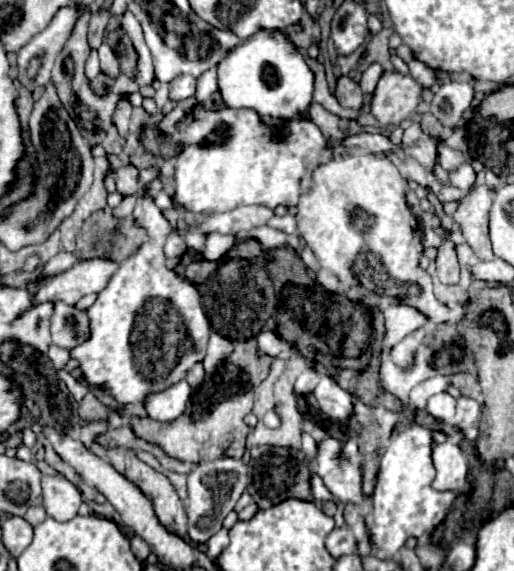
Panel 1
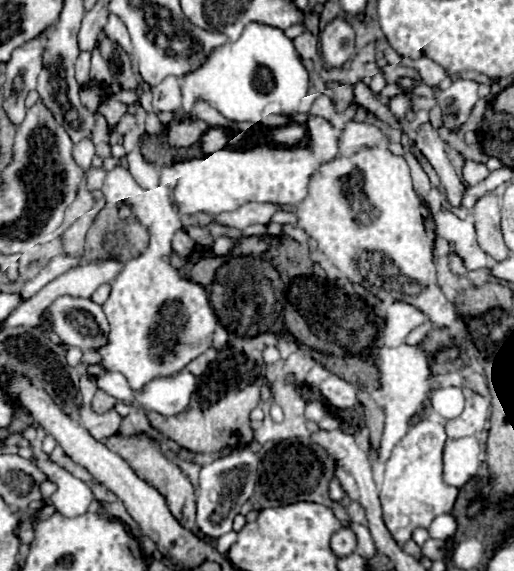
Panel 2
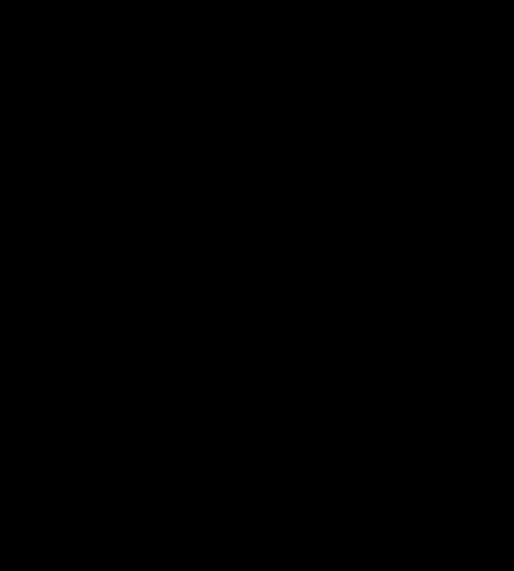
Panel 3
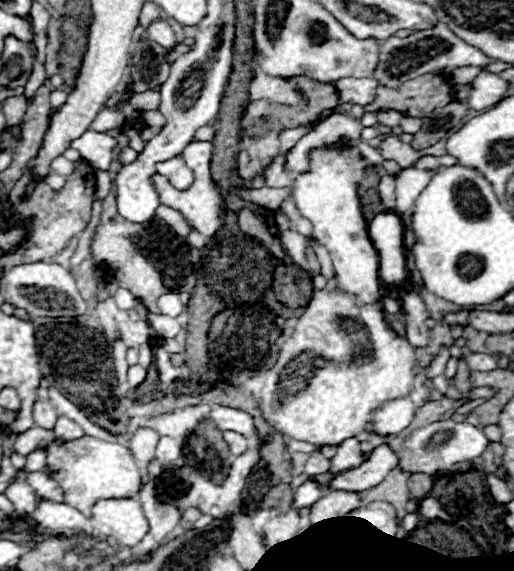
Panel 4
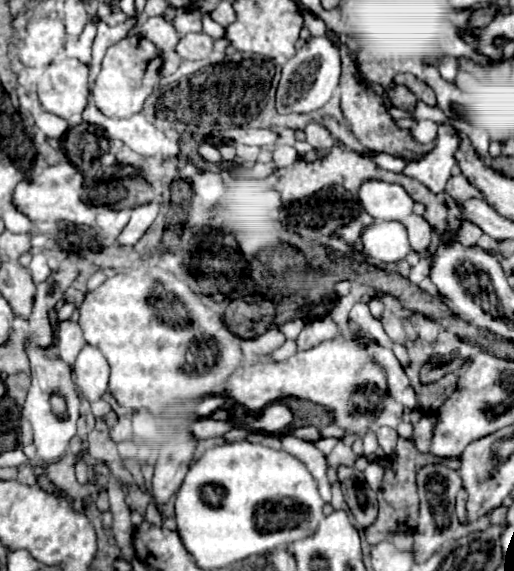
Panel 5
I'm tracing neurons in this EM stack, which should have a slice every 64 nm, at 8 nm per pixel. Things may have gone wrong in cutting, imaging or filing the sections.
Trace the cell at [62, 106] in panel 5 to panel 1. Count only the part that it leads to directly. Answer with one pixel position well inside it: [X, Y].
[452, 463]

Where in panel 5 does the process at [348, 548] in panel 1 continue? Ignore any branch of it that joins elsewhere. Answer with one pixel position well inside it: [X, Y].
[224, 13]

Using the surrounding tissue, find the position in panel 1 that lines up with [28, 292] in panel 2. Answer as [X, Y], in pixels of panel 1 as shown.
[19, 297]

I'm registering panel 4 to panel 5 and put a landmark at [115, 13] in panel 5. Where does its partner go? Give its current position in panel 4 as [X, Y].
[34, 498]

